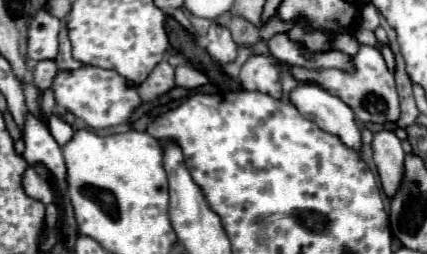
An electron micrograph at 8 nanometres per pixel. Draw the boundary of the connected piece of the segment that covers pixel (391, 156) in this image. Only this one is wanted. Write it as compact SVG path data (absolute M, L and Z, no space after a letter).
M391 131L375 133L373 159L379 169L385 195L395 197L395 193L399 191L399 181L403 181L403 161L405 161L405 151L395 133Z

